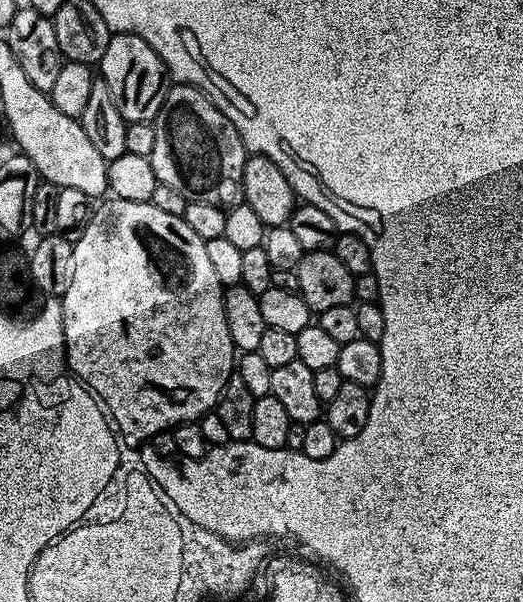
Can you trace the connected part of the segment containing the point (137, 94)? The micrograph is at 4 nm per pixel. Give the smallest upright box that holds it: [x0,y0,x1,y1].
[98,33,170,123]

